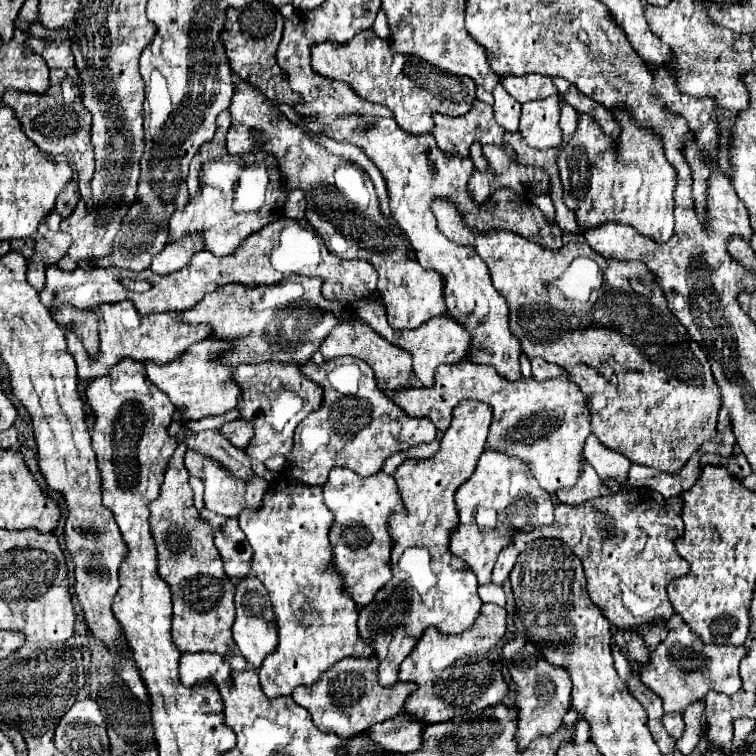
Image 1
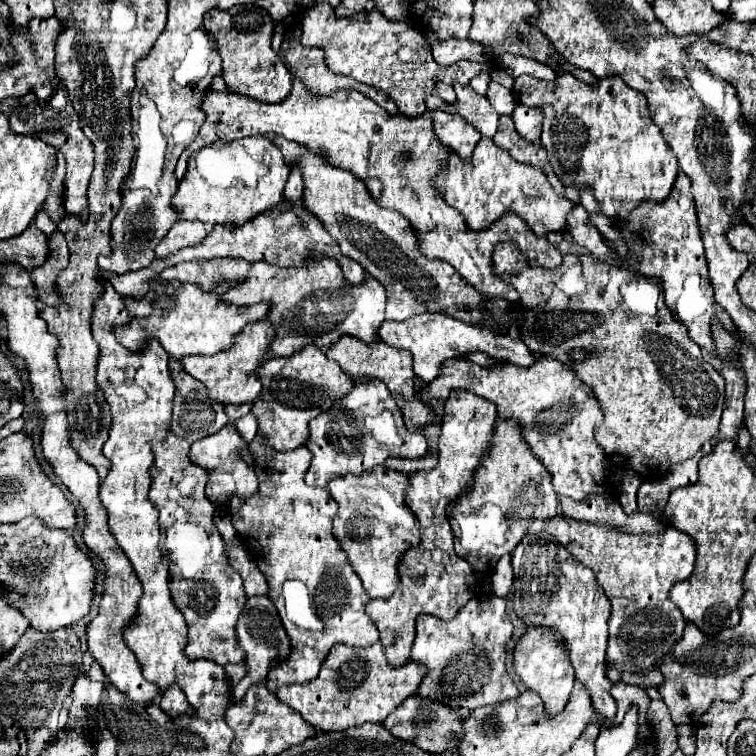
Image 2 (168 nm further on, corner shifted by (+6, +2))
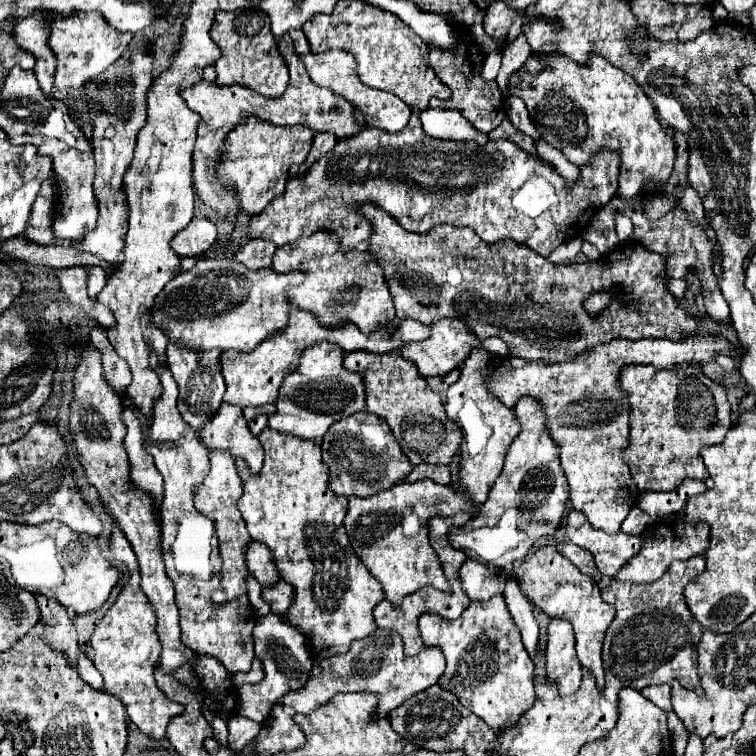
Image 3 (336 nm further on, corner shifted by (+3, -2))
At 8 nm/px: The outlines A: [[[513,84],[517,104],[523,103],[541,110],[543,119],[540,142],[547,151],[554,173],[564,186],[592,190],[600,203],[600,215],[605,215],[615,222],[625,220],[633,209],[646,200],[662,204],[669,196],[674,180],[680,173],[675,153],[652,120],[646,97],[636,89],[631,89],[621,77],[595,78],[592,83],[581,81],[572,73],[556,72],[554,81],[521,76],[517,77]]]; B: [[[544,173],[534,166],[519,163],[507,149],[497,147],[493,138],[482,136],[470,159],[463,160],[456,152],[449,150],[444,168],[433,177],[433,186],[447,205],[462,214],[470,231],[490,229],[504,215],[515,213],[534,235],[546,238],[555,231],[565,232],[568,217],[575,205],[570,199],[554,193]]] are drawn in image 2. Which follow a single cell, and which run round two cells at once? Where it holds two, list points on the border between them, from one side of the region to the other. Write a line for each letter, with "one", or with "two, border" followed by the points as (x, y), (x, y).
A: one
B: one

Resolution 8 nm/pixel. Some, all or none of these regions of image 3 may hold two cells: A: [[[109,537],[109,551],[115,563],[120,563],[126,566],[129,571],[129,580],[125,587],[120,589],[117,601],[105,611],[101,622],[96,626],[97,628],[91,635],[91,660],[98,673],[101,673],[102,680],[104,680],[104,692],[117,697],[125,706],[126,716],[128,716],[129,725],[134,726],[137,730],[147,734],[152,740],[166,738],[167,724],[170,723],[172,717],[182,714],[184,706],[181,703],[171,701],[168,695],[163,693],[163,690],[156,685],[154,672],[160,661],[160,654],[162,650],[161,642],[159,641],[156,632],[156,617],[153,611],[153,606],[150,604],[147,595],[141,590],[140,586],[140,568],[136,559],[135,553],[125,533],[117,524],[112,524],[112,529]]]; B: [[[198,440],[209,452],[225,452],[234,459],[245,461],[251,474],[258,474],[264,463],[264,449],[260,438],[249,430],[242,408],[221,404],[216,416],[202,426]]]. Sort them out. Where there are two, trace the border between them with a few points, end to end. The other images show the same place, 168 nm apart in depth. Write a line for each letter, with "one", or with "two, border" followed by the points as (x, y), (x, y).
A: one
B: one

